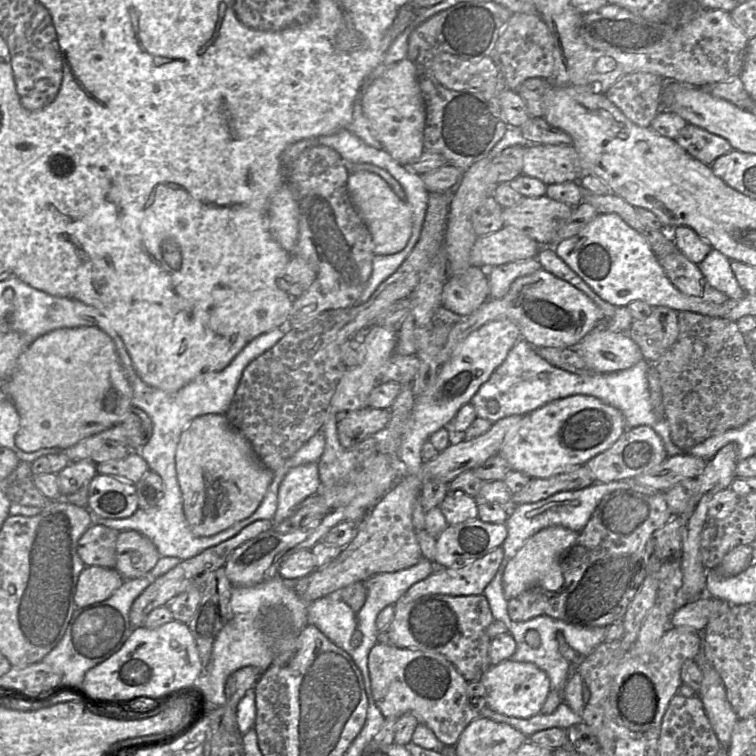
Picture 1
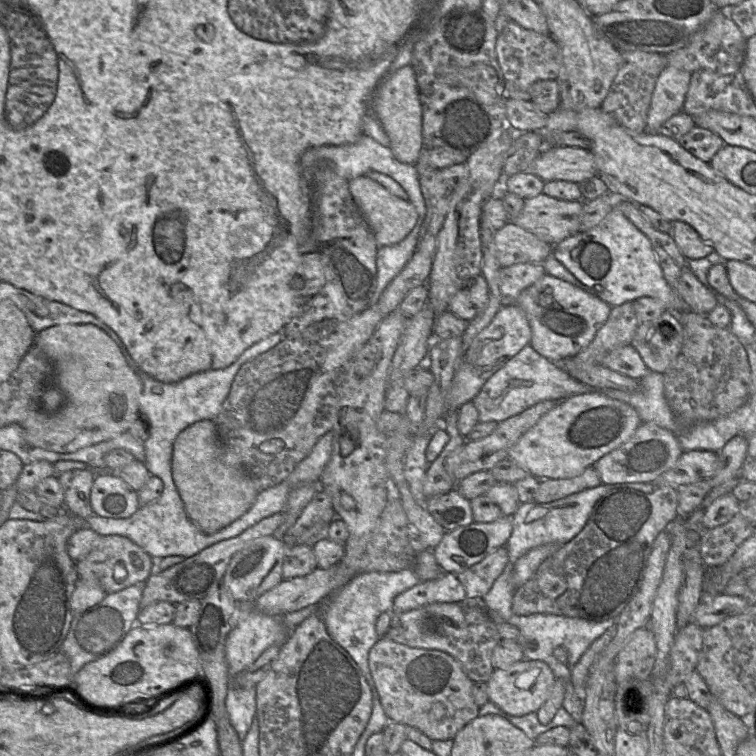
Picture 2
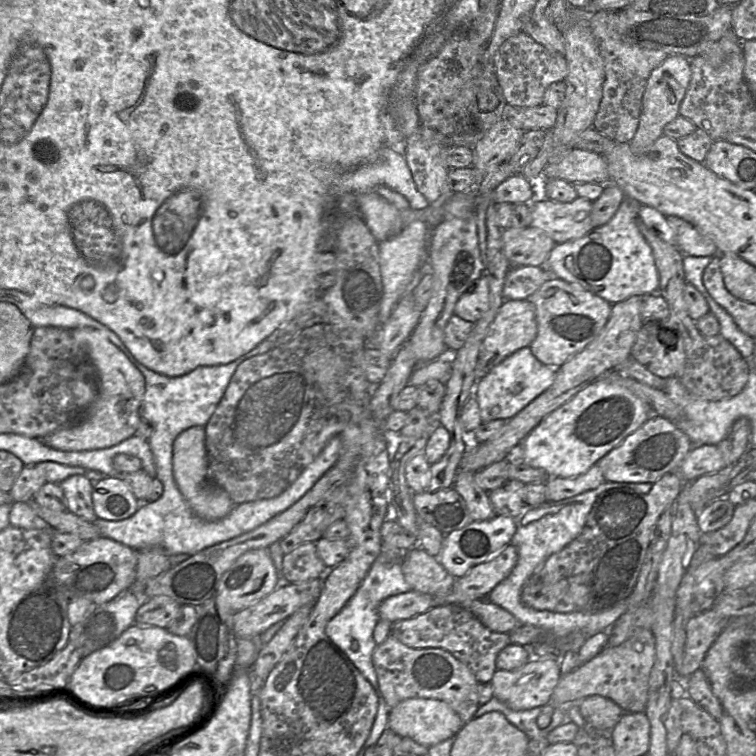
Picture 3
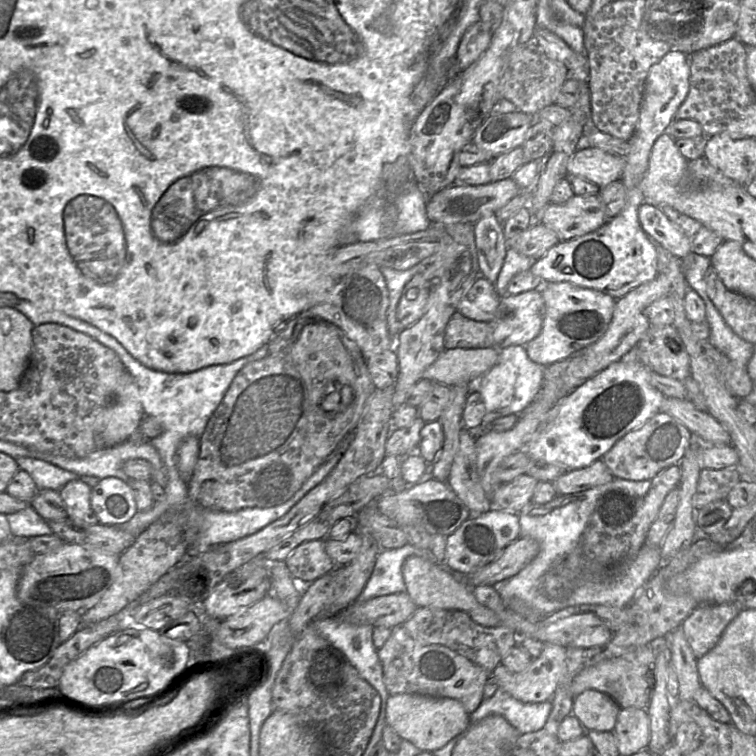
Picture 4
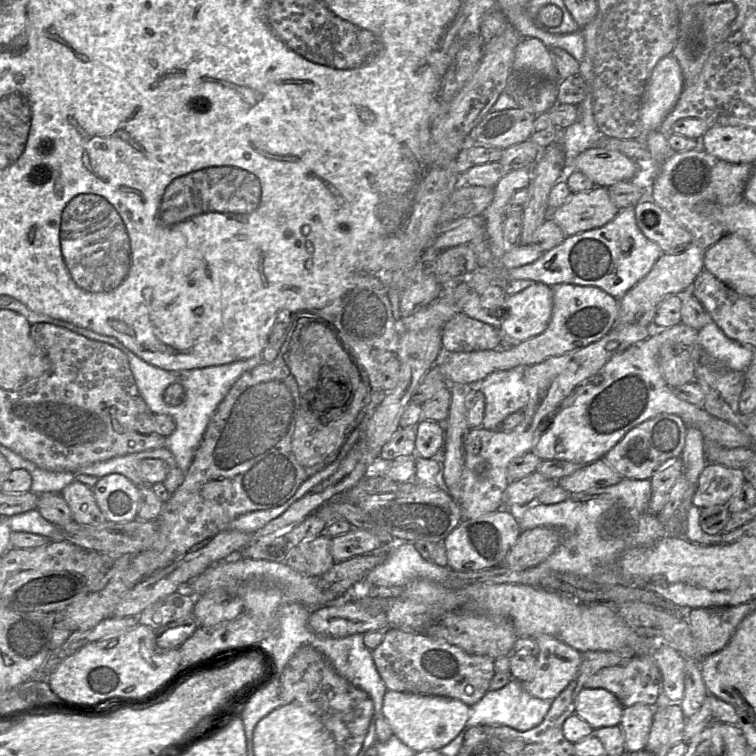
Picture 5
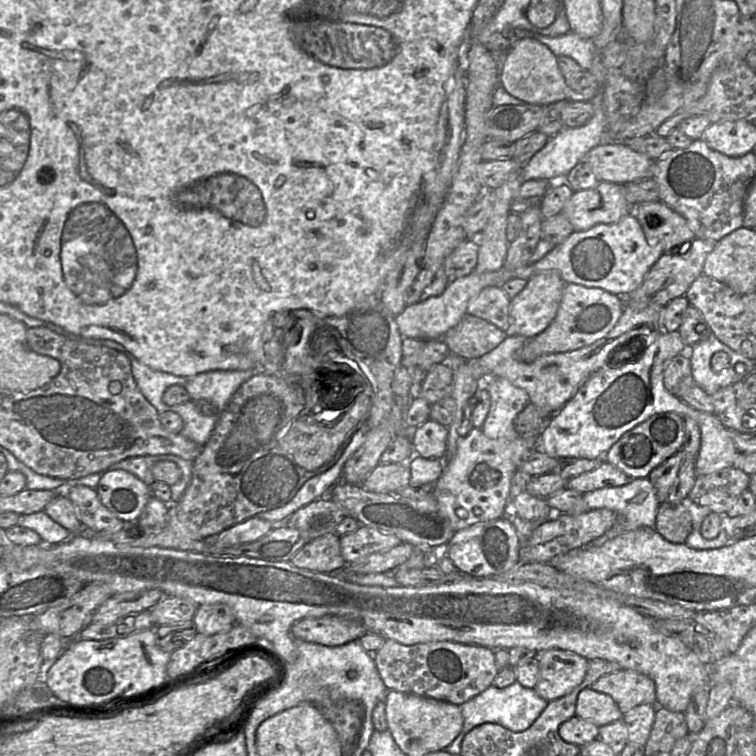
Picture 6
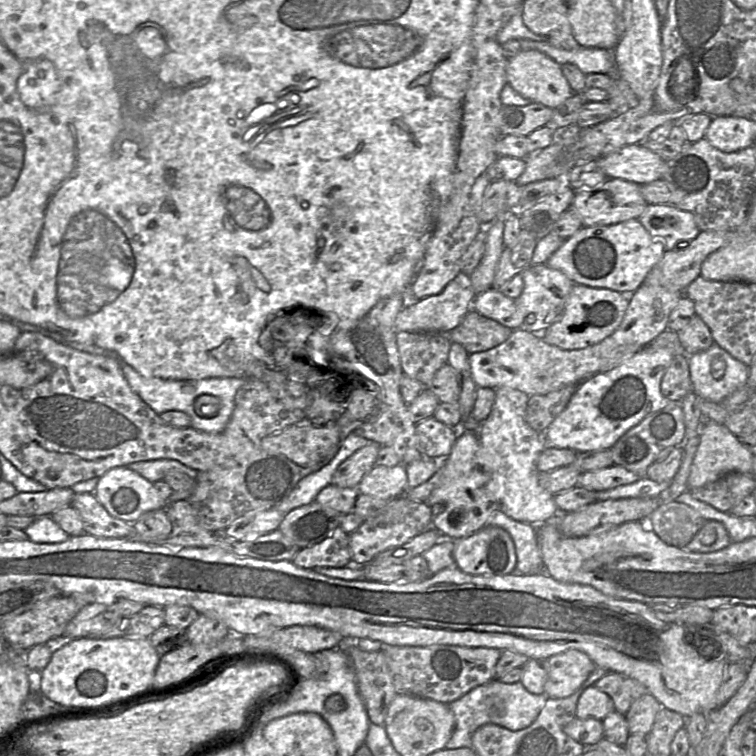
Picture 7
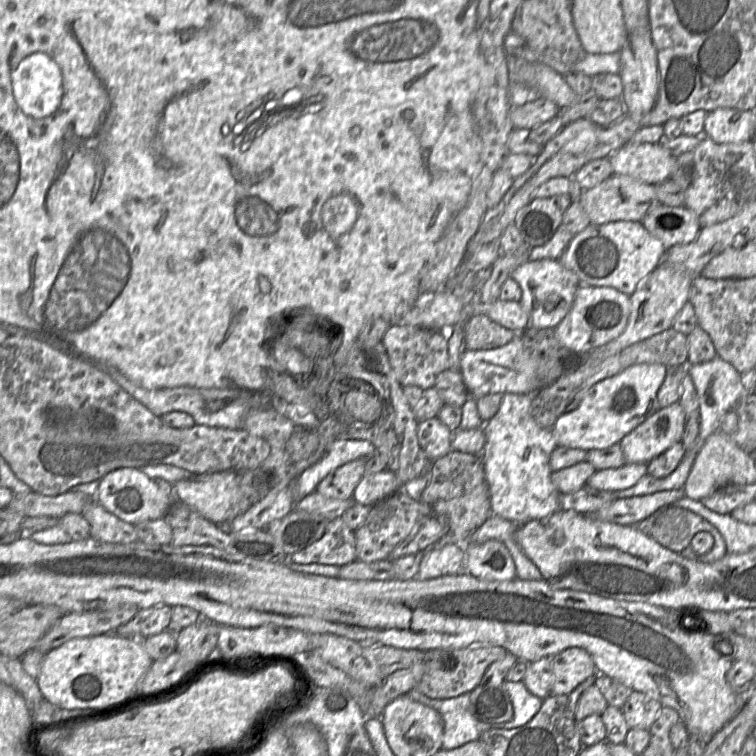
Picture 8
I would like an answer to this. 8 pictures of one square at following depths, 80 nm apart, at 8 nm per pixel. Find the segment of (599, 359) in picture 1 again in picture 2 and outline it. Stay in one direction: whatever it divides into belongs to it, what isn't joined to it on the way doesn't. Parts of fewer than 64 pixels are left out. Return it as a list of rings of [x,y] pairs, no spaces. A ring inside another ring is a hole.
[[[631,344],[607,353],[601,359],[600,364],[638,380],[641,380],[651,372],[645,365],[638,351]]]

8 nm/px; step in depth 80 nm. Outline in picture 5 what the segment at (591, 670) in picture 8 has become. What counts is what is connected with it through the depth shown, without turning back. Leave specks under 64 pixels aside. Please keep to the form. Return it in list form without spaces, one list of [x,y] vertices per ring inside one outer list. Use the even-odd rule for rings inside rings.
[[[538,634],[531,637],[539,646],[539,653],[536,656],[536,670],[533,679],[522,684],[533,697],[552,701],[575,677],[581,664],[581,653],[548,634]]]

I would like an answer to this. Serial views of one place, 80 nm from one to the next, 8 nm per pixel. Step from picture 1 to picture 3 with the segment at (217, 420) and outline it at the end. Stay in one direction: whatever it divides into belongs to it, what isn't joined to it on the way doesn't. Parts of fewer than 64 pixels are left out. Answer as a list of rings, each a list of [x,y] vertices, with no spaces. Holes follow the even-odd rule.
[[[193,426],[182,431],[173,444],[175,482],[185,501],[198,517],[208,521],[215,521],[227,516],[236,505],[226,491],[208,482],[207,468],[204,427]]]

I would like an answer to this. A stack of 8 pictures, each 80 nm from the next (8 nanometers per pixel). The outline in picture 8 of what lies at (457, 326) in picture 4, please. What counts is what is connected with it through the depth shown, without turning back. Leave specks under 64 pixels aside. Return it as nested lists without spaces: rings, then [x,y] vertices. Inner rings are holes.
[[[474,312],[465,324],[465,347],[468,350],[490,350],[509,343],[517,333]]]

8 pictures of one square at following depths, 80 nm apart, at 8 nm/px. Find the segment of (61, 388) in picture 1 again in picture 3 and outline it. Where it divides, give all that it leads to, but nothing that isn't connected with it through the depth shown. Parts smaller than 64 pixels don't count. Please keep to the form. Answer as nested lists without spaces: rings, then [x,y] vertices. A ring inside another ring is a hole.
[[[83,327],[69,331],[94,369],[97,395],[89,407],[82,412],[77,423],[61,427],[40,440],[46,446],[61,451],[85,451],[112,447],[136,434],[145,392],[144,377],[125,354],[98,330]]]

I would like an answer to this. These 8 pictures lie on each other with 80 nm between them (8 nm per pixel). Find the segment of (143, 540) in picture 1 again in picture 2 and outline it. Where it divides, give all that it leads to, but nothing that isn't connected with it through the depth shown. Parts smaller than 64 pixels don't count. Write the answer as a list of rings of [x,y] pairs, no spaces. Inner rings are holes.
[[[109,535],[101,536],[90,553],[75,562],[79,579],[95,582],[106,594],[111,594],[135,584],[144,584],[152,574],[155,559],[130,539]]]

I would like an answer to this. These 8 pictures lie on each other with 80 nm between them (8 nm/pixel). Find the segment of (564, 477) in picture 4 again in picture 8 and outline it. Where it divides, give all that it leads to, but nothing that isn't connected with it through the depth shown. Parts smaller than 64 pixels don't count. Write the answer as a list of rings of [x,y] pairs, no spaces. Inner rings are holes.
[[[632,463],[619,468],[597,470],[586,485],[598,490],[618,492],[635,485],[647,474],[648,464]]]

